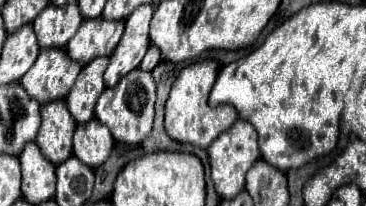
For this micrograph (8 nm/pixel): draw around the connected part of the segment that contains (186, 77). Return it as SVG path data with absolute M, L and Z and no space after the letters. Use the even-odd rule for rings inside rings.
M202 60L186 66L180 72L180 76L174 80L170 96L166 100L166 116L164 116L164 128L172 140L208 148L212 140L216 140L226 128L230 128L236 122L238 114L232 106L226 104L216 108L208 106L208 94L214 86L216 74L218 74L218 64L214 60Z

